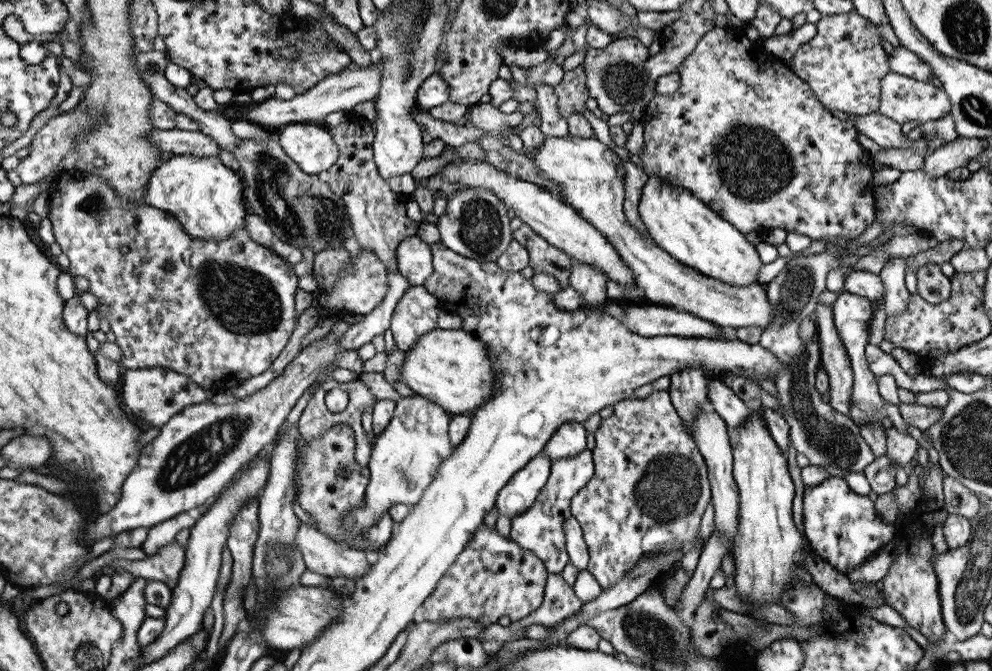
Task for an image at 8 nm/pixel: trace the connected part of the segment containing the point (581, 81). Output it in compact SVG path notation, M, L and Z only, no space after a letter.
M584 63L572 72L565 72L564 79L555 88L558 94L558 109L564 118L572 115L574 112L584 114L586 110L586 100L589 92L585 81Z

